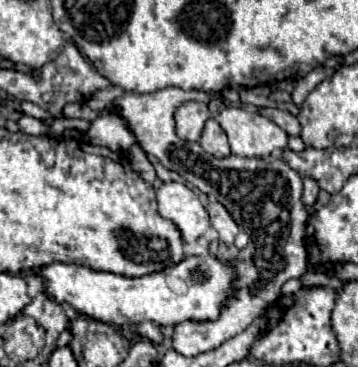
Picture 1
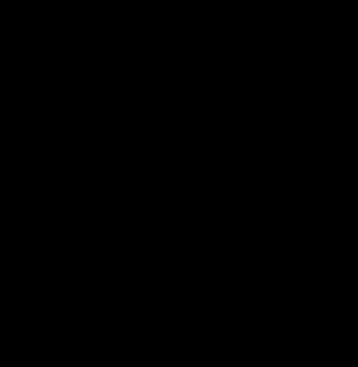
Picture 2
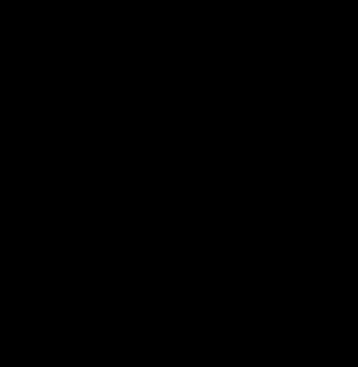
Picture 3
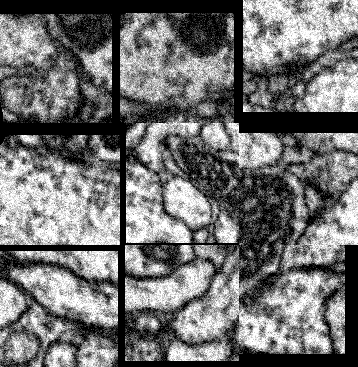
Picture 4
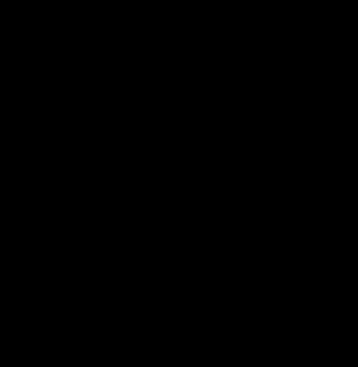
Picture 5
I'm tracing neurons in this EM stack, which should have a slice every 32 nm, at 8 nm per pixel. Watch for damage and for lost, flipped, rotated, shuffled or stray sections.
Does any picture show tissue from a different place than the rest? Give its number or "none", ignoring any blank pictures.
none

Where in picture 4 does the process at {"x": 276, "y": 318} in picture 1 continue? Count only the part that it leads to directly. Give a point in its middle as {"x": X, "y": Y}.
{"x": 285, "y": 317}

